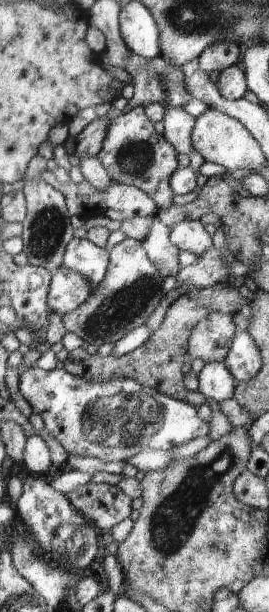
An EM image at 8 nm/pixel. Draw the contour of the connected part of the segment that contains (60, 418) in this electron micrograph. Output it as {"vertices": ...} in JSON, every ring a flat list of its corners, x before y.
{"vertices":[[32,365,20,375,19,391,69,456,127,461,141,450,166,451,209,431,209,423,197,417,199,408,129,378,101,383,77,377,65,368,47,371]]}

